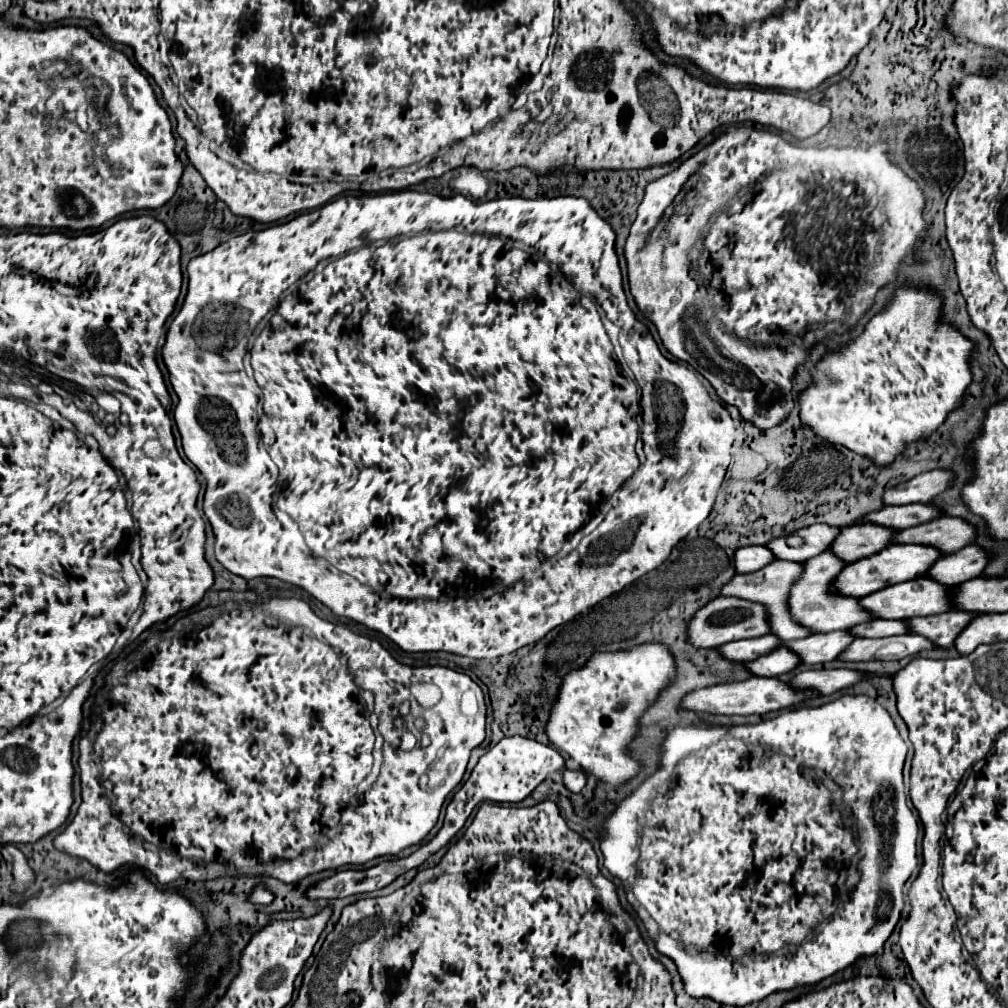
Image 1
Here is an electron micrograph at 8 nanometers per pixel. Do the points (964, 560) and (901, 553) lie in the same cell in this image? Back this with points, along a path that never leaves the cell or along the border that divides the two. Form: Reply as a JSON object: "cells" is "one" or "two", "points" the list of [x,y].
{"cells":"two","points":[[927,575],[929,569],[932,568],[932,566],[942,556],[945,555]]}

